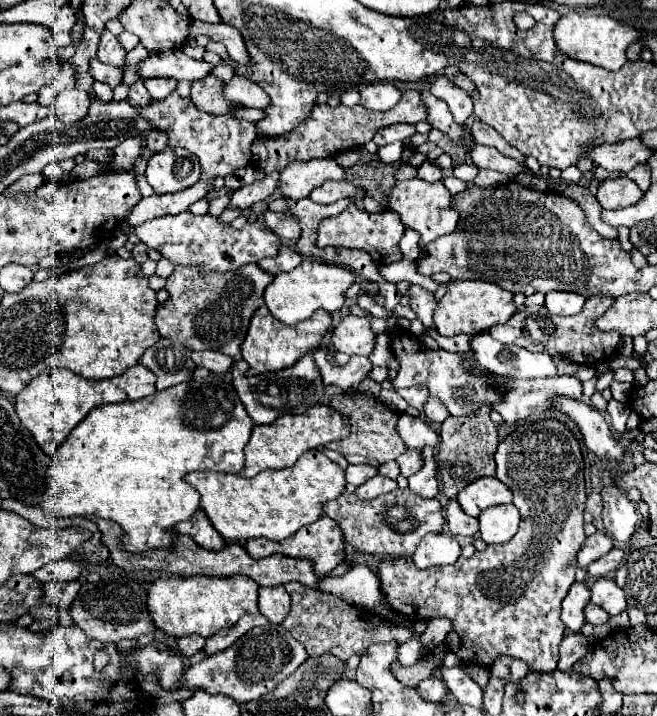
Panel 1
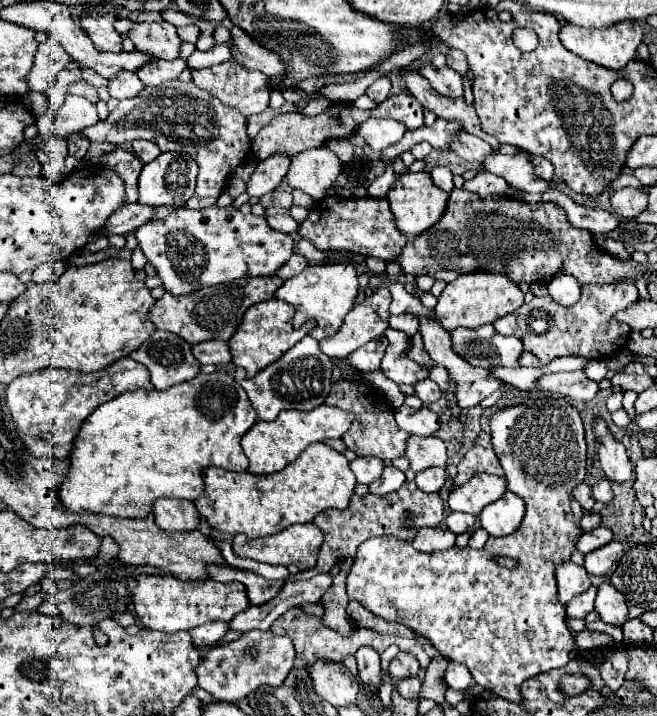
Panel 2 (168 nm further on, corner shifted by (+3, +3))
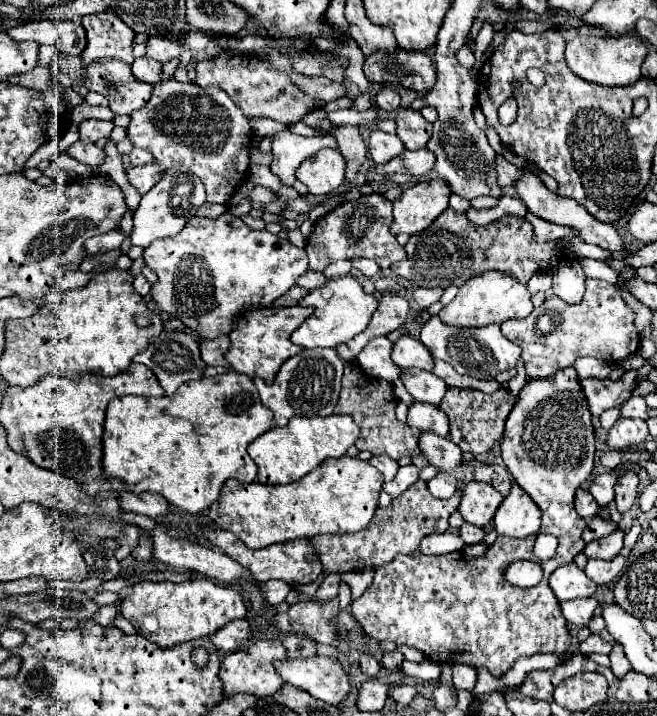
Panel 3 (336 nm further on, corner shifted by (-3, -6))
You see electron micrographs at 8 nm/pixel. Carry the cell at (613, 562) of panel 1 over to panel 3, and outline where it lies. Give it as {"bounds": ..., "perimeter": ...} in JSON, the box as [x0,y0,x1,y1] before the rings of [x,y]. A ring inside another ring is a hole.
{"bounds":[584,556,626,584],"perimeter":[[[616,556],[614,560],[588,560],[584,572],[588,578],[592,578],[596,584],[608,584],[612,582],[618,572],[624,568],[626,558],[624,556]]]}

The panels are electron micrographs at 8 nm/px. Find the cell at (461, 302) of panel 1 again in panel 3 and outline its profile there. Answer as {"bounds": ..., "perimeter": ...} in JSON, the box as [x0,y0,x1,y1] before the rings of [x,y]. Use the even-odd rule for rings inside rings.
{"bounds":[440,272,534,326],"perimeter":[[[484,272],[476,278],[470,278],[458,292],[458,296],[440,310],[442,322],[450,326],[488,326],[488,324],[502,324],[504,320],[512,318],[526,318],[534,310],[530,294],[524,284],[516,282],[510,274],[500,272]]]}

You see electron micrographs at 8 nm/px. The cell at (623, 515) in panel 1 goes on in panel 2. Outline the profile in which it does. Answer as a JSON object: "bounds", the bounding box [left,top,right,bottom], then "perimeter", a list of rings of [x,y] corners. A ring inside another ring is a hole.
{"bounds":[592,479,614,505],"perimeter":[[[600,479],[596,485],[592,485],[592,495],[596,501],[602,501],[604,505],[614,501],[614,493],[612,493],[612,485],[608,479]]]}

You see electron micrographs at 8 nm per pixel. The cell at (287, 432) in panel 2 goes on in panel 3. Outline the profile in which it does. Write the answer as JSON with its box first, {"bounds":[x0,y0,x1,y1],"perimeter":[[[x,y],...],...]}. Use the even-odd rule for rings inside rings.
{"bounds":[248,414,360,484],"perimeter":[[[332,414],[326,418],[304,418],[296,416],[284,428],[270,428],[258,436],[250,446],[248,454],[258,466],[260,484],[290,484],[306,476],[310,470],[320,466],[328,458],[340,458],[346,454],[360,436],[360,428],[346,414]]]}

